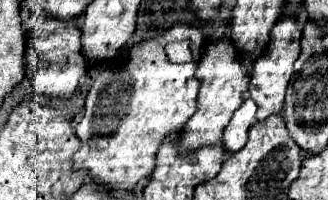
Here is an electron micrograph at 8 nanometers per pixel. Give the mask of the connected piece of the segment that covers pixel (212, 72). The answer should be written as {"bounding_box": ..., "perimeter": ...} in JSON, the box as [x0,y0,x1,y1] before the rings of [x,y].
{"bounding_box":[178,40,250,154],"perimeter":[[[218,40],[206,46],[204,56],[196,70],[196,80],[200,80],[198,110],[184,128],[186,136],[180,138],[178,154],[192,154],[204,146],[214,146],[222,142],[222,132],[230,122],[232,114],[240,108],[242,94],[248,90],[248,82],[250,82],[248,72],[244,72],[244,66],[238,58],[238,50],[232,46],[230,40]]]}

